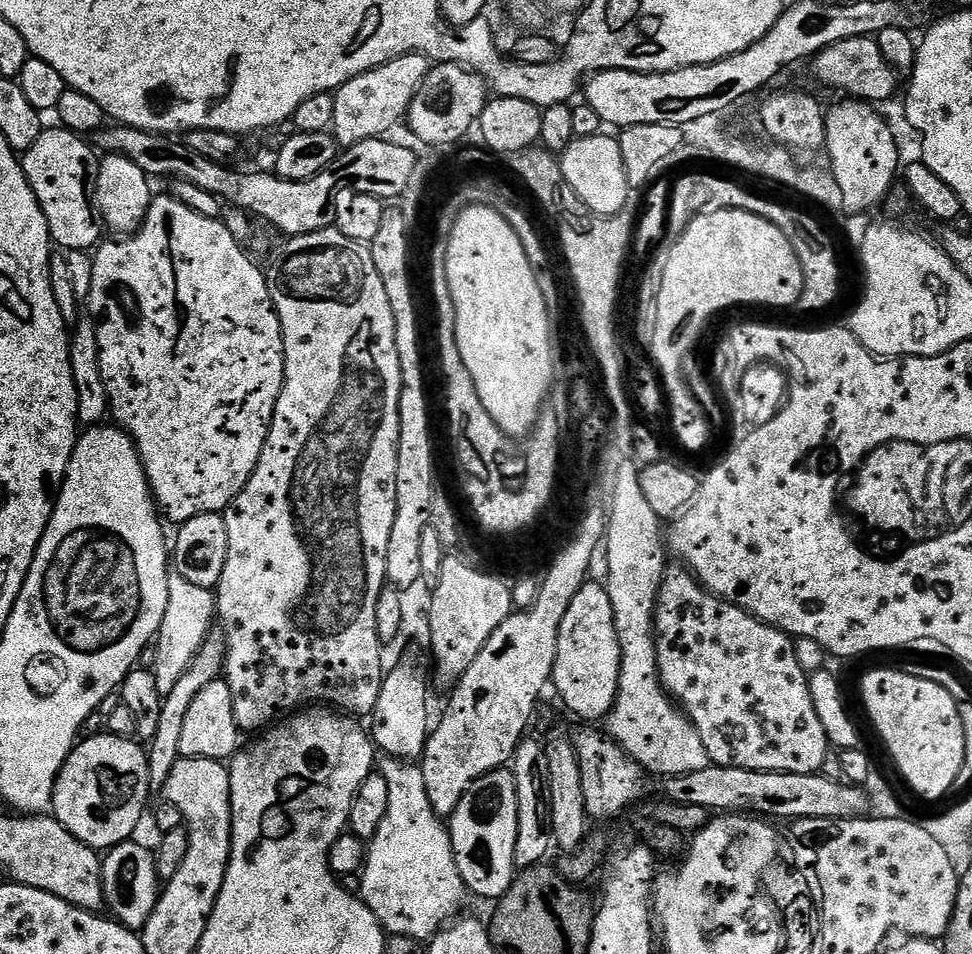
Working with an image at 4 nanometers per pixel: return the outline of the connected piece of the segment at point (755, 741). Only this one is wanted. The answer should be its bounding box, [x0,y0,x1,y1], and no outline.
[656,567,830,773]

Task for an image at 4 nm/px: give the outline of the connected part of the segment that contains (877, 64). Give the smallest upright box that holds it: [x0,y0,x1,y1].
[811,36,898,106]

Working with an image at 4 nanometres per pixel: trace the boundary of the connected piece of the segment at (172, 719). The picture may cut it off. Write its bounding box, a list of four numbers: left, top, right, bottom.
[146,630,224,789]

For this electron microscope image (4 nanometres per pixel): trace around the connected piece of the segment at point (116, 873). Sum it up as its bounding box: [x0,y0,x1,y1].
[100,842,162,930]

